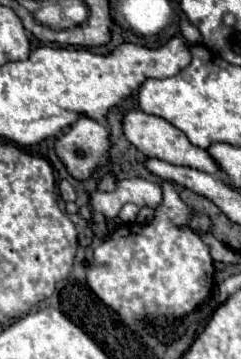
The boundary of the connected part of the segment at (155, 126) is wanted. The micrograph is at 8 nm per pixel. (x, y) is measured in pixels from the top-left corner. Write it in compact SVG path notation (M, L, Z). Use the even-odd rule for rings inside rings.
M133 109L123 119L123 131L125 131L125 137L129 139L129 143L133 143L145 157L155 157L155 159L167 161L171 165L187 165L187 167L193 167L193 169L199 169L199 171L205 171L211 175L219 173L219 165L205 149L191 145L183 131L175 129L171 123L167 123L161 117L147 115L141 109Z

